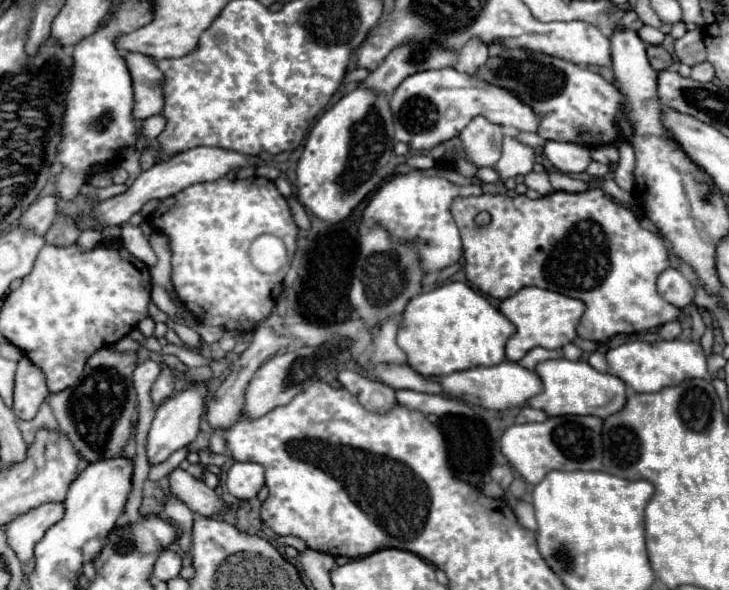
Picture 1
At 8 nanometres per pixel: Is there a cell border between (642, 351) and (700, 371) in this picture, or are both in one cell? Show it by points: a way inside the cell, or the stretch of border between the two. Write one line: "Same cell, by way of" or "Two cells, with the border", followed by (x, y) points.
Same cell, by way of (652, 361), (663, 352)

